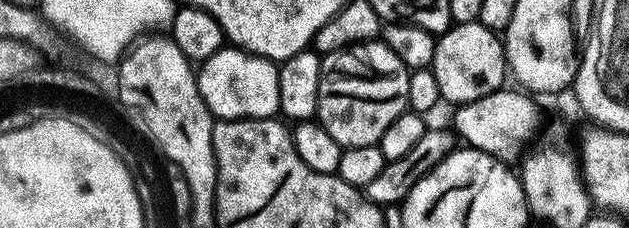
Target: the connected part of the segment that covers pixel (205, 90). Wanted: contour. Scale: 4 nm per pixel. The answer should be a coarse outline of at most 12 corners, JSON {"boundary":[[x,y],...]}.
{"boundary":[[226,45],[200,64],[214,120],[272,119],[278,64]]}

